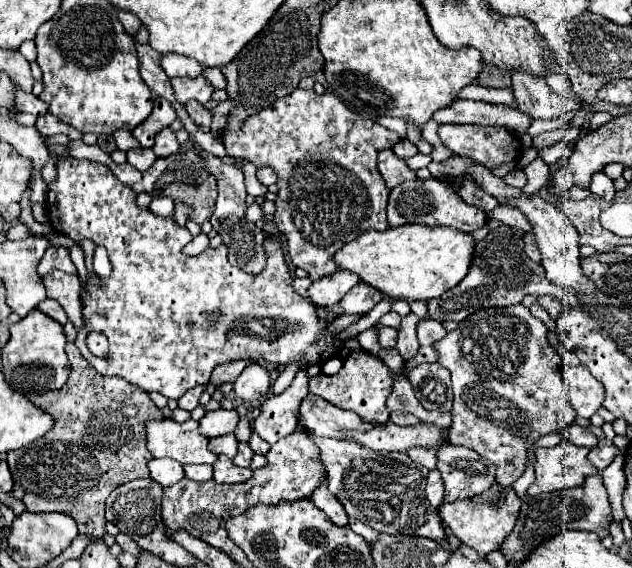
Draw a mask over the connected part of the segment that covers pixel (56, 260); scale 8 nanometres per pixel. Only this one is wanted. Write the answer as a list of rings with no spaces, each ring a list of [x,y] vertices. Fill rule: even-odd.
[[[50,246],[46,249],[42,257],[42,266],[38,266],[38,274],[46,276],[54,268],[68,272],[68,274],[78,274],[78,270],[70,258],[70,252],[63,247]]]

